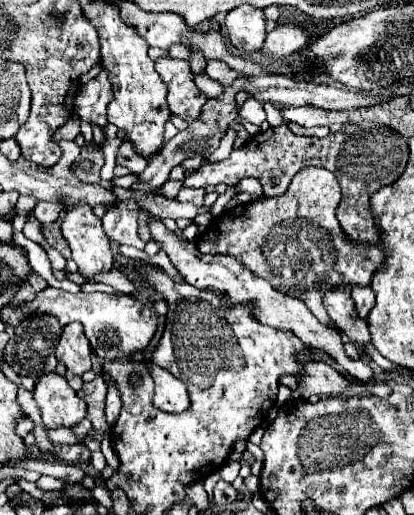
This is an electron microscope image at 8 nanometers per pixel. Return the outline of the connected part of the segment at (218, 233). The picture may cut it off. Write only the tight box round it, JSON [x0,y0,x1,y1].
[197,167,383,323]

